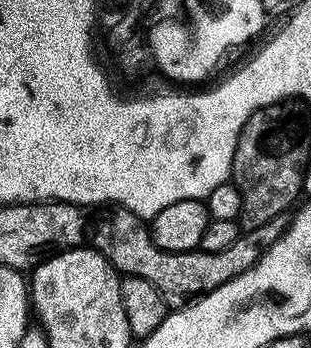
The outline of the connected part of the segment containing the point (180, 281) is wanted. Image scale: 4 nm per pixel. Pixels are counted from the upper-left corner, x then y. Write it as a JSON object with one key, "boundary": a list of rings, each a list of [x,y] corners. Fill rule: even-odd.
{"boundary":[[[124,207],[116,210],[117,217],[110,221],[97,221],[93,225],[91,244],[103,255],[107,255],[110,263],[118,273],[143,279],[143,283],[151,283],[155,291],[163,299],[166,310],[180,311],[191,303],[195,303],[205,293],[210,293],[219,283],[231,279],[239,270],[251,267],[259,259],[265,247],[287,227],[289,214],[283,212],[264,221],[261,225],[250,225],[244,230],[235,243],[235,247],[227,247],[227,251],[206,251],[200,247],[178,252],[176,249],[165,249],[153,234],[153,226],[141,214]]]}

